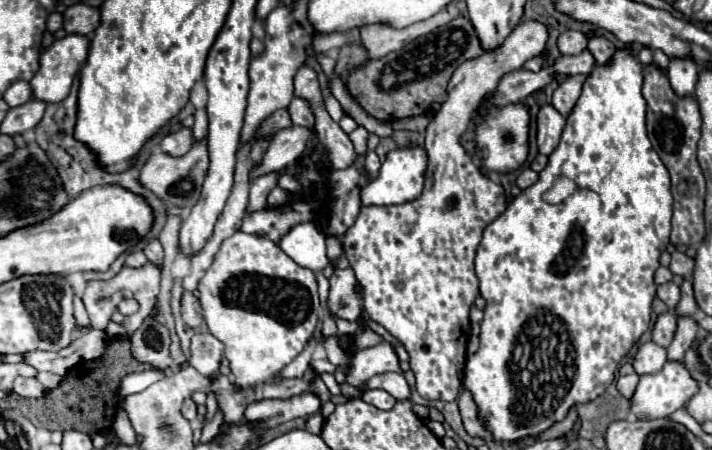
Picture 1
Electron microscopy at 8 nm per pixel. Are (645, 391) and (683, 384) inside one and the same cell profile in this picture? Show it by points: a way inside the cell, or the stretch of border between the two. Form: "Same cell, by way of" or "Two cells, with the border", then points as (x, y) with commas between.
Same cell, by way of (665, 397)

